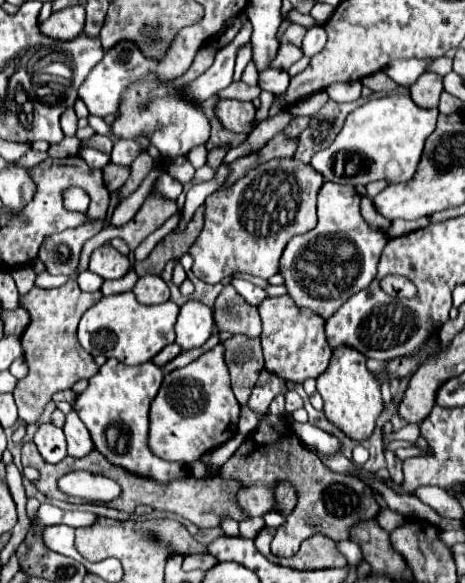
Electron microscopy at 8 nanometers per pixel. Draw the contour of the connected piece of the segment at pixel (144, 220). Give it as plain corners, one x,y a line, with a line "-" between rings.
151,196
143,202
139,212
133,216
133,220
121,228
107,226
105,236
111,238
123,238
131,250
135,250
151,232
155,232
167,218
171,218
178,211
177,204
173,200
161,200
157,196

